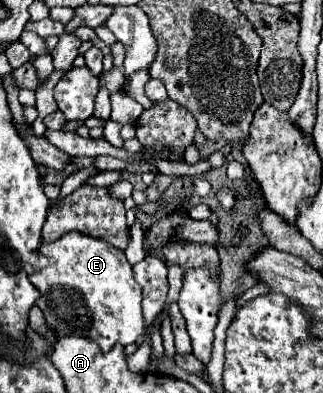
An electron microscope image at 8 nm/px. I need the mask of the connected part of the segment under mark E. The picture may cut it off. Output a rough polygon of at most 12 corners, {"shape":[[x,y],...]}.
{"shape":[[84,233],[42,243],[30,275],[58,335],[106,353],[144,333],[124,251]]}

